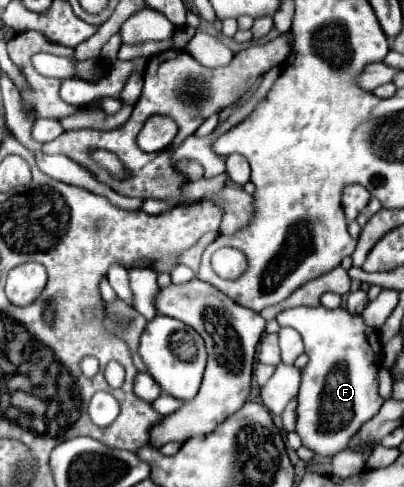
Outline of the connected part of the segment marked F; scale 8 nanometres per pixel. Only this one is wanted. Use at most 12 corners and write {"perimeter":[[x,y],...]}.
{"perimeter":[[323,306],[301,334],[295,432],[335,456],[383,404],[379,332]]}

